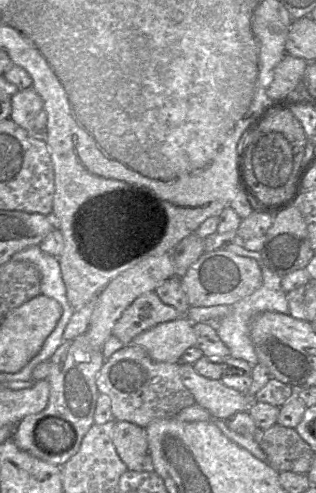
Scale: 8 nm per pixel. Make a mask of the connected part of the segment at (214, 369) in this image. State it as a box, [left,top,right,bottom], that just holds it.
[192,355,253,380]

